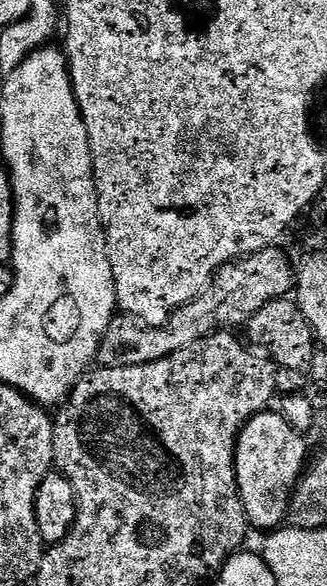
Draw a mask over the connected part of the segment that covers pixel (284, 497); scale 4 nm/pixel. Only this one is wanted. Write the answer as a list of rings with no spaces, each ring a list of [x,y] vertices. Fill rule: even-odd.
[[[264,412],[244,425],[235,446],[235,475],[248,523],[262,532],[278,530],[287,522],[291,497],[308,465],[307,438],[287,422],[282,413]]]

